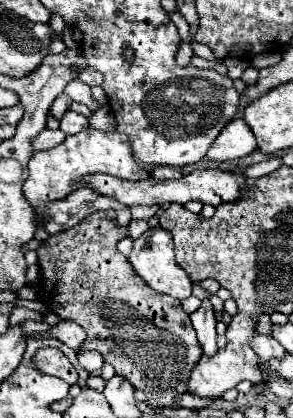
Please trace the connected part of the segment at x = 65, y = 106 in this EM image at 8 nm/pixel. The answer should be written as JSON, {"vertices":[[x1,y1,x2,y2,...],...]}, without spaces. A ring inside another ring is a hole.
{"vertices":[[61,93,55,101,53,101,53,105,51,105,51,115,57,119,57,121,61,121,61,117,63,117,63,113,65,111,69,111,69,107,71,107,71,97,69,95,65,95,65,93]]}

